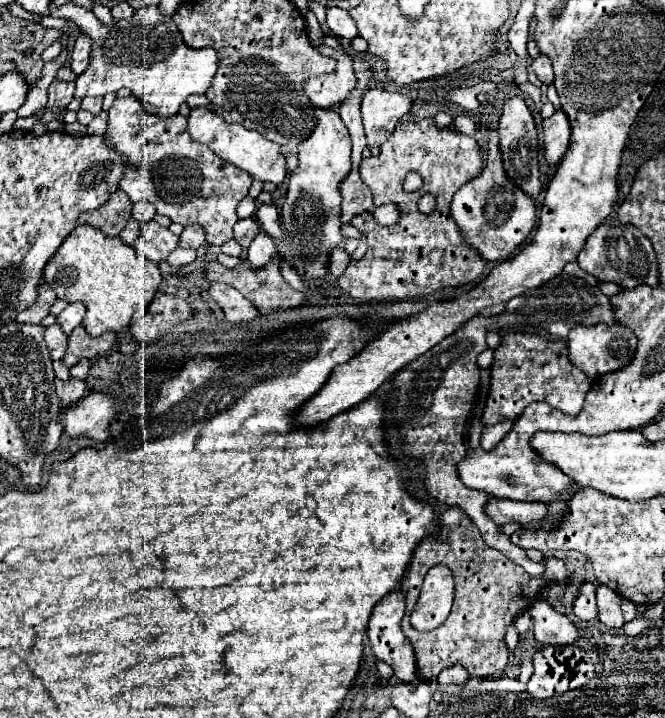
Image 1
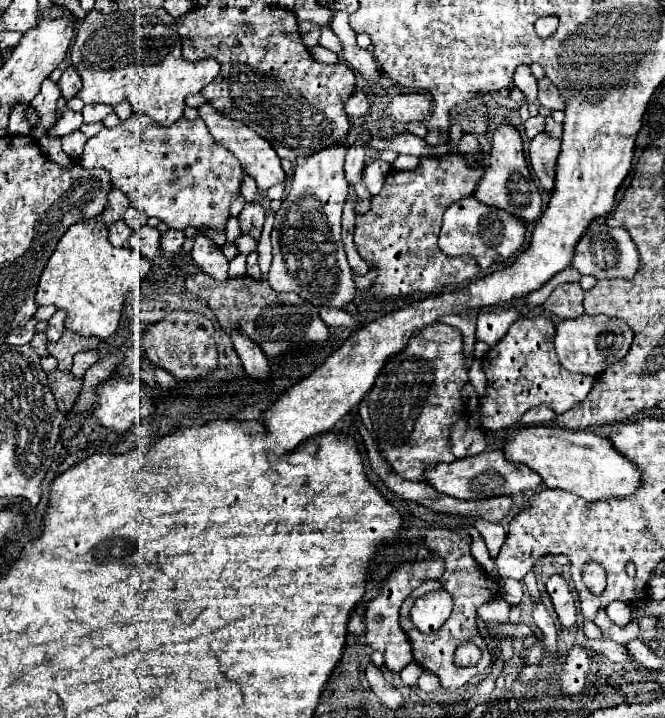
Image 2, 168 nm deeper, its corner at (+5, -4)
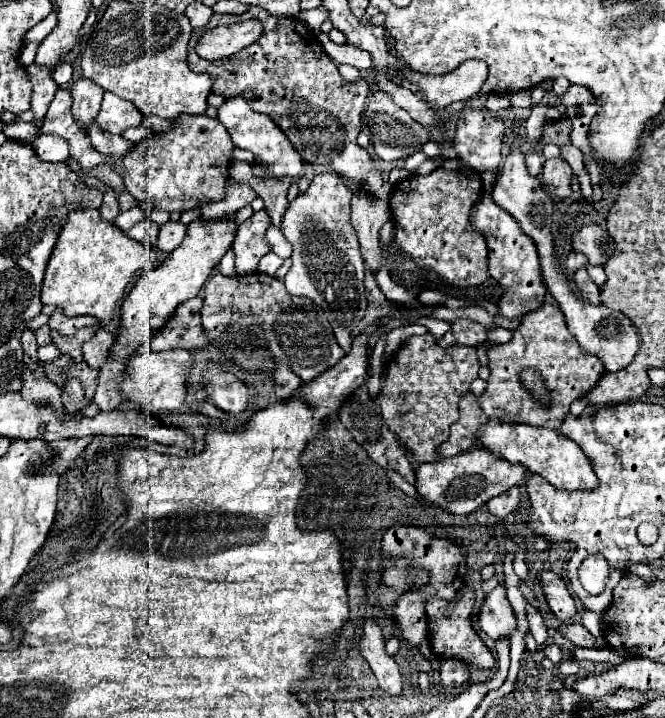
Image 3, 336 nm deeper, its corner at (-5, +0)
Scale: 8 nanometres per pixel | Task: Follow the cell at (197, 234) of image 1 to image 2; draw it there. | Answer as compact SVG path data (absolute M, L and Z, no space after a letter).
M170 228L168 232L162 234L162 238L160 238L160 248L162 248L162 252L178 254L178 250L180 250L182 244L184 244L184 240L186 240L186 236L184 236L182 230L172 230L172 228Z

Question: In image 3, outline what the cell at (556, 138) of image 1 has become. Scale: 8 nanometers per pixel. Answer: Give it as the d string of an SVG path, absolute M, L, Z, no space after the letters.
M562 158L546 160L542 168L542 186L558 198L568 198L572 194L570 190L570 176L572 168Z

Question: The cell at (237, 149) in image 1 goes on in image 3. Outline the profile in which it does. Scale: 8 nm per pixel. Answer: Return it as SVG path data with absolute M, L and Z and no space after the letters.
M230 98L230 100L226 100L218 108L218 120L226 126L234 146L250 150L256 156L256 160L264 166L268 176L274 176L274 178L300 176L300 172L302 172L302 158L294 150L294 144L282 134L282 130L278 130L278 124L274 120L266 118L266 114L250 110L250 106L248 106L248 102L244 98Z

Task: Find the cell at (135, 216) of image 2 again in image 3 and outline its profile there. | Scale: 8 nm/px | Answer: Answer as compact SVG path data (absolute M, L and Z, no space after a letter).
M136 206L136 208L132 208L132 210L128 210L128 212L120 212L116 218L114 218L114 226L118 226L120 230L128 230L130 226L134 226L136 222L140 222L142 218L146 218L146 212L140 208L140 206Z

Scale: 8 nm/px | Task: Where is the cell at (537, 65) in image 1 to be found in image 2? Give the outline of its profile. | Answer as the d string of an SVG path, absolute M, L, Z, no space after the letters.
M548 76L538 78L538 100L550 110L564 110L564 100L558 94L558 88L550 82Z

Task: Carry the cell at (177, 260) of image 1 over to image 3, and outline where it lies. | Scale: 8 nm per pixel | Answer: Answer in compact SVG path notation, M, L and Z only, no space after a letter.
M230 178L226 188L224 188L224 198L216 204L204 204L200 210L202 210L202 216L206 220L218 218L218 216L222 218L226 214L234 216L236 210L250 204L254 198L256 198L256 194L254 194L254 188L250 184L240 184L234 178Z

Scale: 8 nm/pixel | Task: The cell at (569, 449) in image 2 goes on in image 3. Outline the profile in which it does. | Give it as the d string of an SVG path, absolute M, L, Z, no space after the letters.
M490 418L486 426L482 426L482 430L478 432L478 442L490 450L492 454L512 462L512 464L522 464L526 466L532 474L538 474L542 478L546 478L554 488L562 488L562 490L594 490L598 486L598 478L594 474L594 468L590 464L590 460L584 456L584 452L580 450L580 446L572 440L568 440L562 434L556 434L556 430L548 430L548 428L534 428L534 426L526 426L526 424L514 424L510 426L510 422L498 422L496 418Z

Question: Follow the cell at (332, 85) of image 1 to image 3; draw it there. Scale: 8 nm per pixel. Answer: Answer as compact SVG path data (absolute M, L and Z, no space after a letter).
M374 92L372 98L368 98L366 106L366 126L370 130L370 142L374 146L374 152L380 160L406 160L414 152L420 150L422 144L432 140L430 132L420 126L416 120L410 118L406 110L402 110L386 92Z

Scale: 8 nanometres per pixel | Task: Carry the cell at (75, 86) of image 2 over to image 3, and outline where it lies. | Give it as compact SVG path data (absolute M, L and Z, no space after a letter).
M80 78L72 86L72 114L78 120L82 128L90 128L90 124L96 120L100 102L102 102L104 90L98 90L94 82L88 82L86 78Z

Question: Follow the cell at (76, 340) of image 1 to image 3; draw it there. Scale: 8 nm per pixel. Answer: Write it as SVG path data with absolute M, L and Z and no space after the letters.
M90 326L90 328L82 328L78 330L74 336L62 336L58 334L56 330L52 330L52 342L56 344L56 348L62 352L62 354L70 354L76 362L82 362L82 344L92 338L96 332L96 326Z

